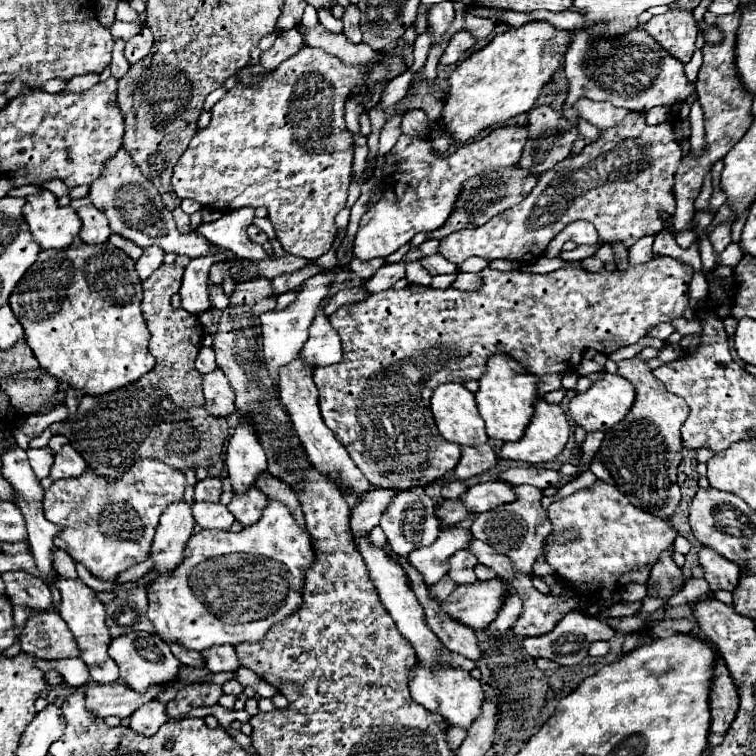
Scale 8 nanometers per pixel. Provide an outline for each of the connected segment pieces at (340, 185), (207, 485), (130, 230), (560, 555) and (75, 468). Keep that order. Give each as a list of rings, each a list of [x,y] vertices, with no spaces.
[[[303,47],[297,55],[281,63],[273,75],[257,85],[235,85],[211,109],[211,123],[199,131],[175,165],[171,187],[181,199],[193,199],[203,207],[233,211],[239,207],[267,207],[277,241],[289,255],[309,261],[329,251],[335,239],[335,215],[345,207],[349,175],[353,165],[353,135],[345,127],[345,101],[355,95],[355,87],[391,81],[407,71],[403,57],[386,54],[372,68],[345,65],[335,55],[321,49]]]
[[[207,477],[203,481],[197,481],[197,485],[195,485],[195,501],[217,503],[219,495],[221,495],[221,479],[219,477]]]
[[[123,147],[121,151],[117,151],[117,155],[113,155],[113,159],[105,161],[105,175],[101,175],[97,183],[91,183],[89,201],[105,213],[113,233],[137,243],[143,249],[149,245],[157,245],[165,253],[199,257],[213,247],[205,237],[197,233],[183,235],[177,231],[171,213],[163,205],[159,205],[159,191],[153,183],[149,183],[149,179],[145,179],[145,175],[139,171],[139,167],[133,163],[131,155]]]
[[[597,481],[591,489],[581,489],[565,499],[553,501],[547,511],[553,523],[553,537],[563,535],[567,529],[579,531],[579,537],[571,543],[553,543],[545,547],[547,563],[559,577],[573,585],[599,579],[601,587],[615,591],[629,583],[647,583],[659,553],[677,537],[677,531],[665,519],[633,507],[615,485],[603,481]]]
[[[63,445],[61,451],[55,453],[55,463],[51,467],[51,477],[53,479],[67,479],[67,477],[79,477],[87,469],[85,459],[71,447]]]

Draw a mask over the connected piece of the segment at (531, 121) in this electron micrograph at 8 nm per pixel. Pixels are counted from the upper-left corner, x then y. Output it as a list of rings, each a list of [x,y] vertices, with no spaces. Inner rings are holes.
[[[537,105],[529,111],[527,115],[527,133],[529,133],[529,141],[525,143],[525,151],[521,155],[521,167],[529,169],[533,175],[543,175],[545,171],[553,169],[561,159],[565,159],[577,139],[577,125],[569,123],[559,111],[551,109],[549,105]]]

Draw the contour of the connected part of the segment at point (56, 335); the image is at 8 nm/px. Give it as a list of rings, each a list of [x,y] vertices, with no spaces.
[[[81,237],[73,239],[73,243],[67,249],[45,249],[39,253],[37,261],[33,263],[33,267],[29,267],[29,271],[25,271],[25,275],[21,277],[21,283],[17,283],[17,287],[13,289],[13,295],[9,297],[9,305],[15,313],[15,317],[19,319],[19,323],[25,329],[25,339],[27,345],[33,349],[39,365],[43,369],[47,369],[51,375],[55,375],[57,379],[61,379],[63,383],[81,389],[87,395],[103,395],[113,391],[115,387],[123,387],[127,383],[137,381],[139,377],[143,377],[145,373],[149,373],[155,367],[155,357],[147,351],[147,341],[149,341],[149,331],[145,325],[145,319],[141,315],[141,279],[135,271],[135,261],[125,255],[121,249],[113,247],[111,243],[103,243],[103,245],[87,245],[81,241]]]

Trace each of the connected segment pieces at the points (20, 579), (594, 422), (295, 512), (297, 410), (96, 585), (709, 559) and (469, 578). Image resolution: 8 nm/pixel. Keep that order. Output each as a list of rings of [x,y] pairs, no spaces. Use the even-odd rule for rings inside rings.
[[[9,571],[1,577],[7,587],[7,597],[13,605],[14,625],[17,627],[17,643],[5,651],[12,657],[21,651],[19,636],[25,627],[25,621],[29,619],[29,611],[53,611],[53,597],[41,579],[27,575],[25,571]]]
[[[605,373],[601,379],[591,383],[591,387],[585,393],[575,395],[569,401],[569,413],[571,413],[573,421],[577,425],[581,425],[585,431],[607,431],[627,415],[633,401],[635,401],[633,385],[629,381],[625,381],[625,377],[621,377],[621,375]]]
[[[263,473],[261,479],[257,481],[257,487],[259,487],[259,491],[263,491],[267,495],[267,499],[285,503],[289,507],[291,515],[297,519],[297,525],[305,527],[305,519],[303,519],[303,511],[301,511],[299,499],[297,499],[297,495],[285,483],[281,483],[281,479],[275,479],[269,473]]]
[[[297,357],[293,363],[281,367],[281,371],[279,371],[279,399],[293,421],[293,427],[309,455],[309,461],[313,463],[313,467],[317,467],[321,471],[321,475],[329,475],[331,479],[335,479],[337,487],[349,487],[349,491],[353,491],[353,495],[357,495],[361,501],[365,501],[367,493],[373,487],[367,483],[367,479],[361,475],[357,465],[351,461],[345,447],[335,439],[333,431],[329,431],[329,427],[325,427],[325,423],[319,415],[317,395],[319,395],[319,391],[313,383],[313,371],[309,371],[309,367],[305,367],[305,363],[301,363],[301,357]]]
[[[76,563],[76,570],[78,573],[78,578],[95,592],[108,591],[114,586],[115,579],[110,581],[100,580],[93,576],[81,563]]]
[[[707,547],[699,552],[698,562],[704,569],[704,578],[713,593],[719,589],[725,589],[725,591],[735,589],[741,573],[738,565]]]
[[[467,549],[463,551],[457,551],[451,559],[449,559],[449,577],[455,581],[455,583],[473,583],[477,577],[473,573],[475,565],[477,565],[477,557],[473,553],[469,553]]]

